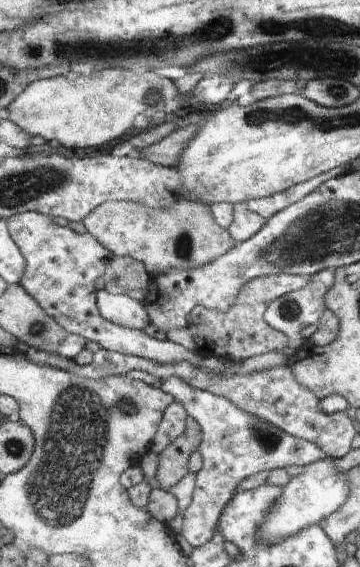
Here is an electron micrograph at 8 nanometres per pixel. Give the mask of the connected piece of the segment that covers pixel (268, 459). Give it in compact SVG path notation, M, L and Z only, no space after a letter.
M130 370L124 376L142 380L173 394L176 401L181 402L190 417L200 425L201 443L197 450L202 456L203 464L198 473L195 473L192 501L184 512L180 533L193 548L205 546L216 535L218 519L245 477L264 470L287 468L288 465L307 466L329 457L314 442L291 436L270 422L238 409L238 406L225 397L194 389L185 381L177 378L162 381L140 370Z

